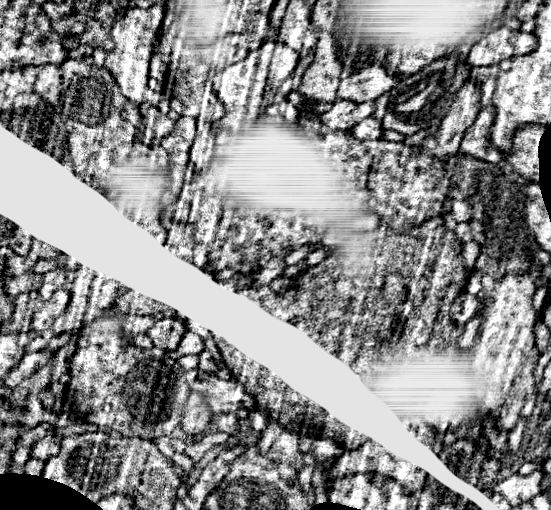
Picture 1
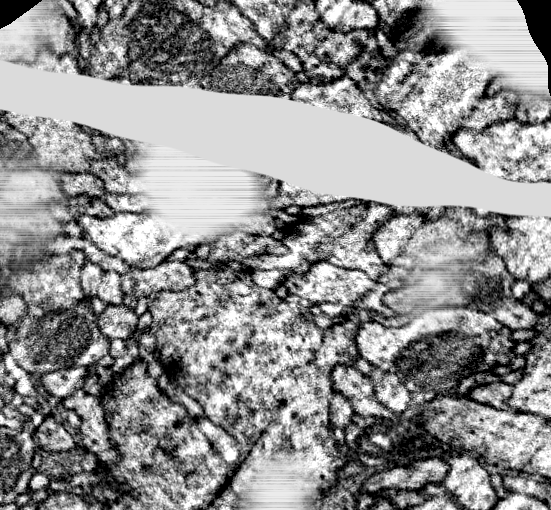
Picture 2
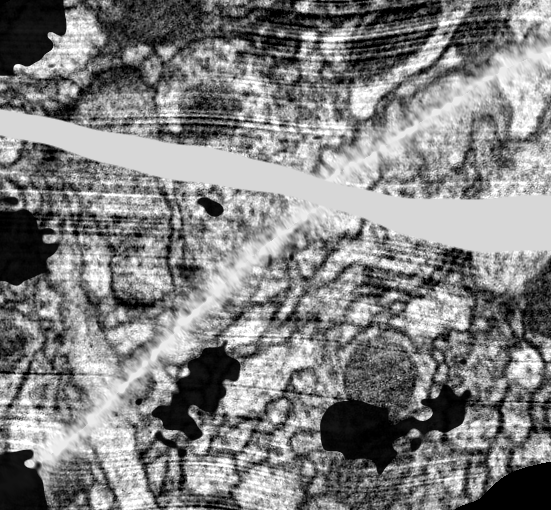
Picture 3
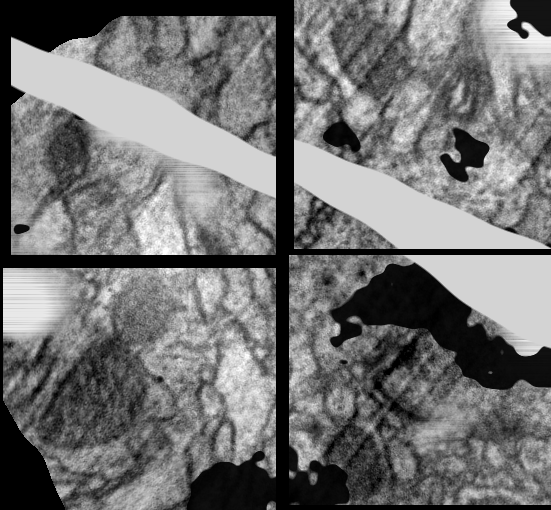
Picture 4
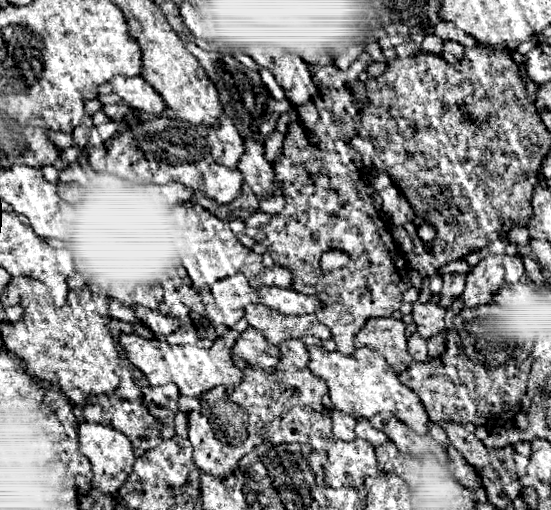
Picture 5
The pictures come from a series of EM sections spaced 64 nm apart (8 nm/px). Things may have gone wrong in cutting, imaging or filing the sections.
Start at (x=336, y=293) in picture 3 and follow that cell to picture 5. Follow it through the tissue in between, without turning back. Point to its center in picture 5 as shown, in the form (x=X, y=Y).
(x=275, y=328)

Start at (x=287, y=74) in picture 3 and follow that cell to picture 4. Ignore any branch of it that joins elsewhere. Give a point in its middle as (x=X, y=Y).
(x=432, y=137)

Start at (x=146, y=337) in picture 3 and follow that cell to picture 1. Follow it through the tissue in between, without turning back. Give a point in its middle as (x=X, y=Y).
(x=195, y=416)

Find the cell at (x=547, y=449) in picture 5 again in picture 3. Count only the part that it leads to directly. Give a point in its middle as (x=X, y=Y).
(x=99, y=498)

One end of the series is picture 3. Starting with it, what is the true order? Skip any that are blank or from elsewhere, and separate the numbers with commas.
3, 2, 4, 1, 5

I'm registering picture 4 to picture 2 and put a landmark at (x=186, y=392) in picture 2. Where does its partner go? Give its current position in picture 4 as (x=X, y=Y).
(x=404, y=336)

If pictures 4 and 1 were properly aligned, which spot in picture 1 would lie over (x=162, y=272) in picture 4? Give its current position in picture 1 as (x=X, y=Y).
(x=124, y=83)

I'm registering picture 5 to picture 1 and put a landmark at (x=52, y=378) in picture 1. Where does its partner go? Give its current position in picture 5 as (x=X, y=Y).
(x=468, y=436)

